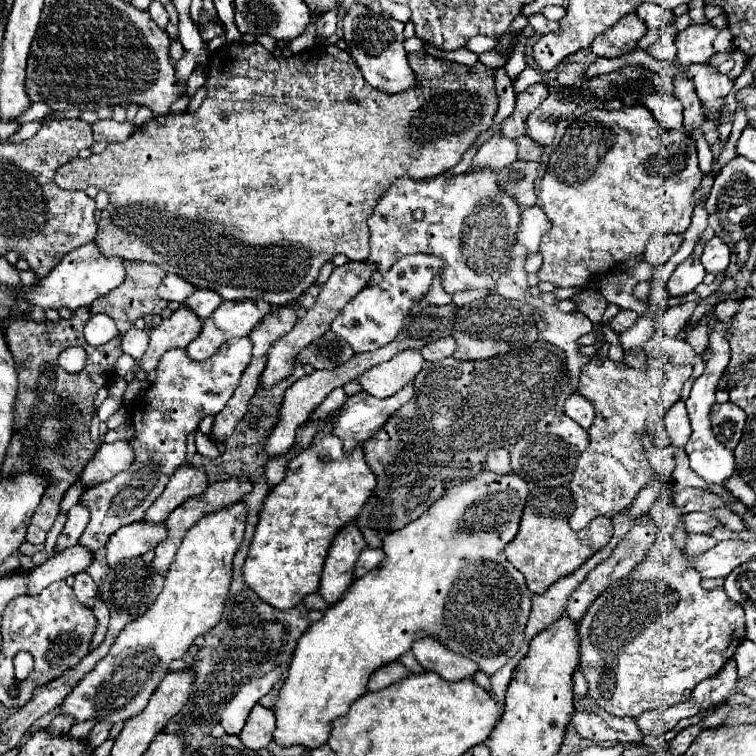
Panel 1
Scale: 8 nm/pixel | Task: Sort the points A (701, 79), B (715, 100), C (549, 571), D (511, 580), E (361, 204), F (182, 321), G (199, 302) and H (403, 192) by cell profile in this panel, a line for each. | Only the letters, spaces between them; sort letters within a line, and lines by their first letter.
A B
C
D
E
F
G
H

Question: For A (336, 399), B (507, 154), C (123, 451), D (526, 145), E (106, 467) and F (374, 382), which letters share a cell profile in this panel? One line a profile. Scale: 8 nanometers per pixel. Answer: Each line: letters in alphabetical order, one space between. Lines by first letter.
A
B
C E
D
F

